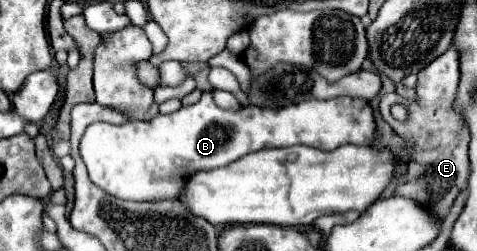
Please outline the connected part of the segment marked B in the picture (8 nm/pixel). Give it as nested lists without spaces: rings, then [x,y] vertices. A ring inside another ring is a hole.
[[[203,92],[197,104],[167,116],[159,114],[151,120],[125,122],[121,126],[107,122],[91,124],[79,148],[91,182],[107,194],[123,200],[163,200],[177,198],[183,186],[181,180],[193,170],[219,168],[261,148],[287,148],[295,144],[321,150],[335,150],[343,144],[373,146],[375,130],[373,108],[369,102],[361,102],[361,98],[309,100],[281,110],[247,106],[233,112],[215,106],[211,94]]]

